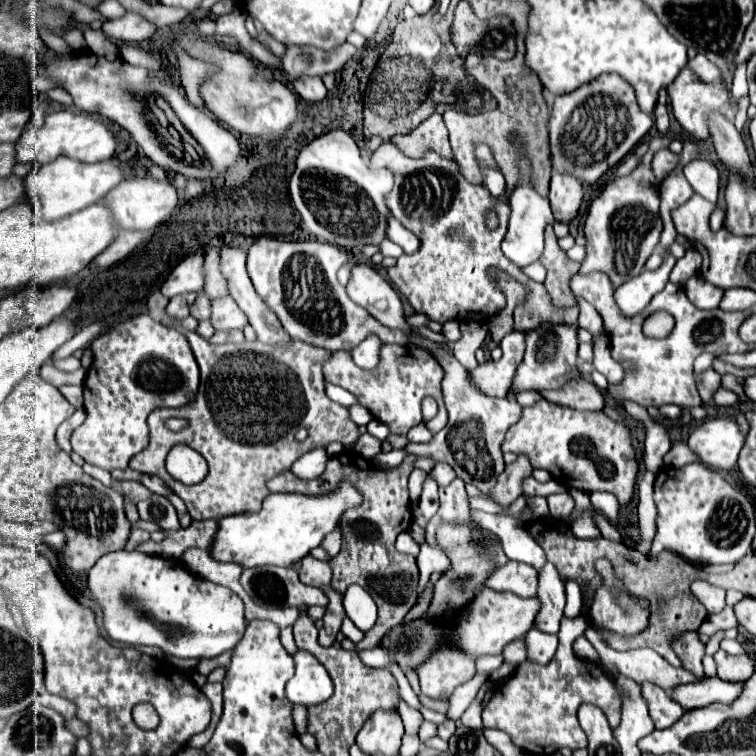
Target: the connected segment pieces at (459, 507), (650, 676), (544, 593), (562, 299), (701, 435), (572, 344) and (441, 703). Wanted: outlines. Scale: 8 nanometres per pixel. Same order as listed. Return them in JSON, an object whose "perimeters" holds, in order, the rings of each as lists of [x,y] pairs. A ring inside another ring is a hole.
{"perimeters":[[[[454,478],[448,486],[440,488],[440,510],[426,526],[426,540],[430,546],[434,546],[436,540],[436,526],[444,520],[468,524],[470,505],[465,489],[465,483],[460,478]],[[458,488],[458,490],[454,490]]],[[[588,627],[584,636],[593,645],[604,664],[616,664],[616,668],[632,678],[638,684],[650,682],[664,690],[672,688],[672,684],[688,684],[688,682],[702,682],[692,672],[684,668],[670,666],[664,658],[660,658],[654,650],[638,648],[628,652],[616,652],[605,642],[594,627]]],[[[546,562],[538,570],[538,598],[542,602],[540,614],[536,616],[536,628],[542,632],[556,634],[560,626],[560,618],[564,614],[566,604],[566,592],[564,592],[564,580],[554,564]]],[[[548,224],[548,228],[546,228],[546,248],[540,256],[540,264],[548,270],[546,288],[548,288],[548,292],[552,292],[552,300],[556,300],[556,304],[574,306],[576,300],[570,290],[570,280],[578,272],[580,264],[572,262],[566,256],[566,252],[562,252],[558,248],[558,238],[554,234],[552,224]]],[[[716,416],[704,420],[692,430],[688,438],[690,450],[696,452],[702,462],[724,470],[732,470],[736,466],[744,442],[746,436],[742,434],[738,422],[730,416]]],[[[542,322],[540,328],[528,330],[526,334],[526,354],[514,378],[514,388],[508,394],[510,398],[520,390],[544,390],[560,388],[564,380],[578,376],[576,358],[578,358],[578,326],[572,324],[548,324]]],[[[420,695],[419,698],[421,703],[429,709],[432,709],[441,713],[446,713],[448,710],[448,701],[446,700],[432,700],[426,697],[425,695]]]]}

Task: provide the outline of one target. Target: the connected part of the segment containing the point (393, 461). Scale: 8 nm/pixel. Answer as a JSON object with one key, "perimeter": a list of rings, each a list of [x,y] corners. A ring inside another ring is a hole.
{"perimeter":[[[392,450],[392,452],[388,452],[388,454],[382,452],[382,454],[378,456],[378,460],[380,460],[382,464],[388,464],[388,466],[400,466],[406,456],[410,456],[406,450]]]}

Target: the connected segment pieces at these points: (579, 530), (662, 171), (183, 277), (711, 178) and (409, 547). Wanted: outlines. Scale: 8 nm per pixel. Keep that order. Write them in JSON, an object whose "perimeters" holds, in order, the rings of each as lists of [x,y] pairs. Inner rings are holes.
{"perimeters":[[[[582,514],[578,520],[574,520],[572,524],[572,534],[578,536],[578,538],[594,538],[594,536],[600,536],[594,520],[590,518],[590,514]]],[[[668,148],[658,150],[658,152],[654,154],[654,160],[652,160],[652,172],[654,172],[656,180],[662,182],[662,180],[668,176],[668,172],[672,172],[672,170],[678,166],[678,160],[680,160],[678,154],[670,152]]],[[[196,252],[194,256],[184,258],[166,278],[160,288],[164,296],[172,298],[182,292],[202,292],[204,290],[204,254]]],[[[692,160],[688,164],[688,182],[696,194],[716,204],[718,198],[718,170],[708,160]]],[[[402,532],[402,534],[398,536],[398,540],[396,540],[396,550],[398,550],[398,552],[404,552],[404,554],[412,554],[412,556],[418,556],[418,552],[420,552],[418,544],[412,540],[412,536],[410,536],[408,532]]]]}

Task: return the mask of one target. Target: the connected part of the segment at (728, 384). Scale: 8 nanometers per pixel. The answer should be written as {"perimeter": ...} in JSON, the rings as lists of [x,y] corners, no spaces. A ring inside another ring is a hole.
{"perimeter":[[[731,374],[724,375],[722,377],[722,387],[736,392],[742,404],[746,404],[746,402],[748,402],[748,396],[744,394],[743,387],[740,386],[740,384],[738,384],[737,378],[734,375]]]}

